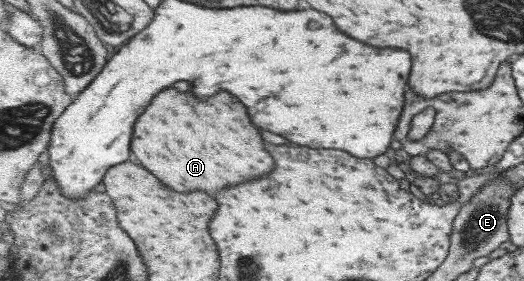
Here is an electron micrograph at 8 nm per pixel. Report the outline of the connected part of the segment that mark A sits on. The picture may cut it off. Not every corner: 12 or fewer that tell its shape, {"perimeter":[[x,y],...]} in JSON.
{"perimeter":[[164,91],[136,122],[140,165],[180,193],[270,175],[230,93]]}

